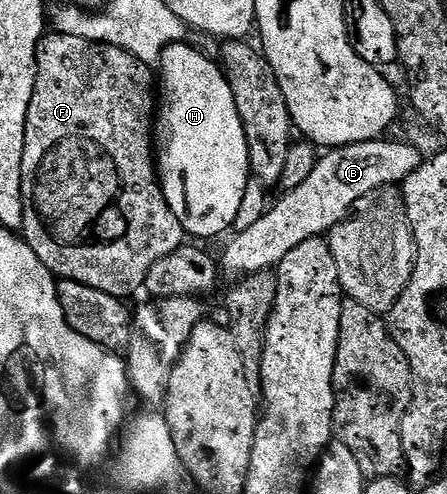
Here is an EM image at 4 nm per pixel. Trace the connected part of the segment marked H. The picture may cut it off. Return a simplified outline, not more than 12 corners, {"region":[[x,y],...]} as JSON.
{"region":[[159,57],[159,187],[184,235],[237,220],[249,144],[222,65]]}

